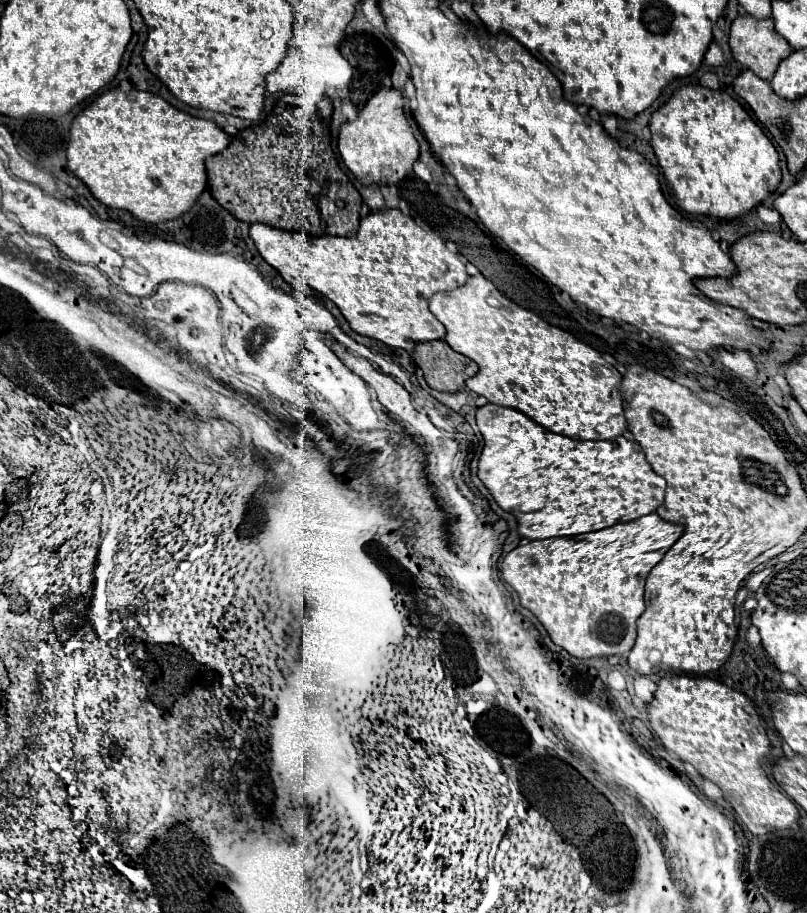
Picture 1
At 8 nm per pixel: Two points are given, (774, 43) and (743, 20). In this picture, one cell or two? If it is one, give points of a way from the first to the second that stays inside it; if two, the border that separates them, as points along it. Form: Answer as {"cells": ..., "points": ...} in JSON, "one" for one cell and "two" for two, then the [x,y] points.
{"cells":"one","points":[[757,36]]}

